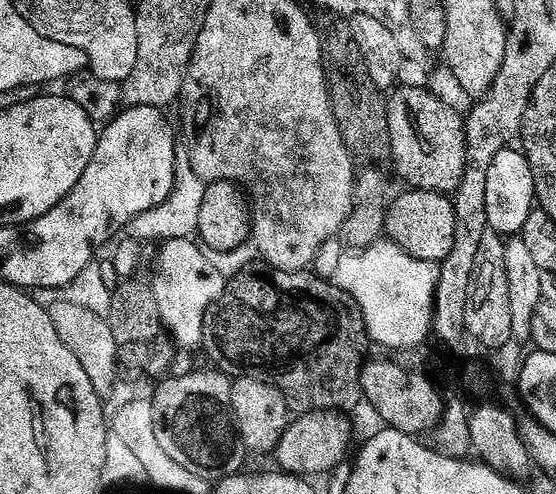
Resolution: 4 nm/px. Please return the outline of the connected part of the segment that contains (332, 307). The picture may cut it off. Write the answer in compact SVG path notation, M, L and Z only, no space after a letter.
M260 267L257 273L252 272L231 278L222 295L206 311L202 349L216 364L213 366L232 379L253 377L273 385L282 391L289 410L296 415L349 411L361 404L360 373L366 364L364 352L370 346L370 338L351 295L312 271L291 273Z

